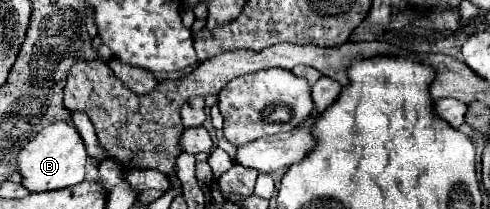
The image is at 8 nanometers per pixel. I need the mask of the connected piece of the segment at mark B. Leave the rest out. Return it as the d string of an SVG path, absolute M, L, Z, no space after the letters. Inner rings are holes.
M64 121L52 123L44 127L34 139L30 139L30 143L26 143L18 151L18 173L22 177L20 183L30 193L42 193L42 191L54 191L54 189L78 185L80 181L84 181L86 157L88 155L78 131Z

